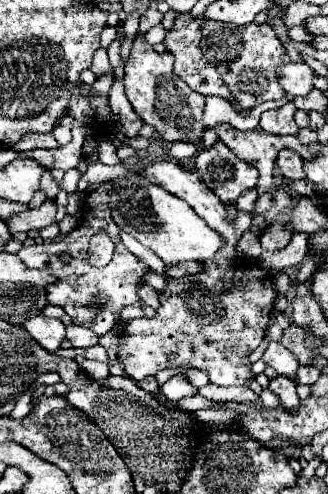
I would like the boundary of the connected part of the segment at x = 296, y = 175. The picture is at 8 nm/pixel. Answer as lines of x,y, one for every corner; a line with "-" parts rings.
280,150
278,154
278,160
276,164
280,166
282,174
290,180
304,180
306,178
306,172
304,172
304,160
300,158
298,152
294,150

